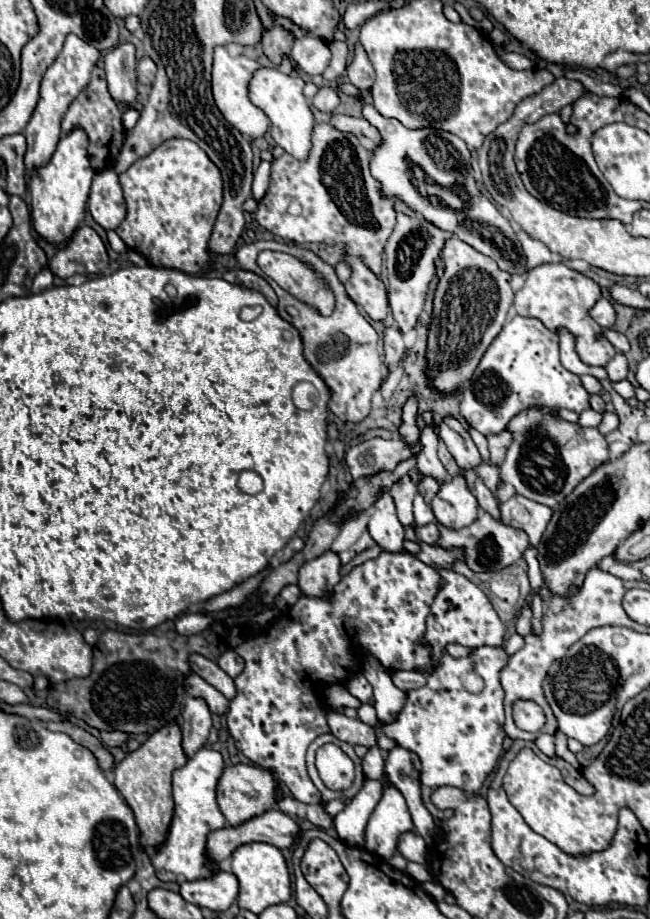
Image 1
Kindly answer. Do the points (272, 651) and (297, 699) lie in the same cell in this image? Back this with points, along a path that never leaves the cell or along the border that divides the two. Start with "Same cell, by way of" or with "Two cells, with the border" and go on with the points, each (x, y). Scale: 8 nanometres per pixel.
Same cell, by way of (267, 661), (279, 689)

